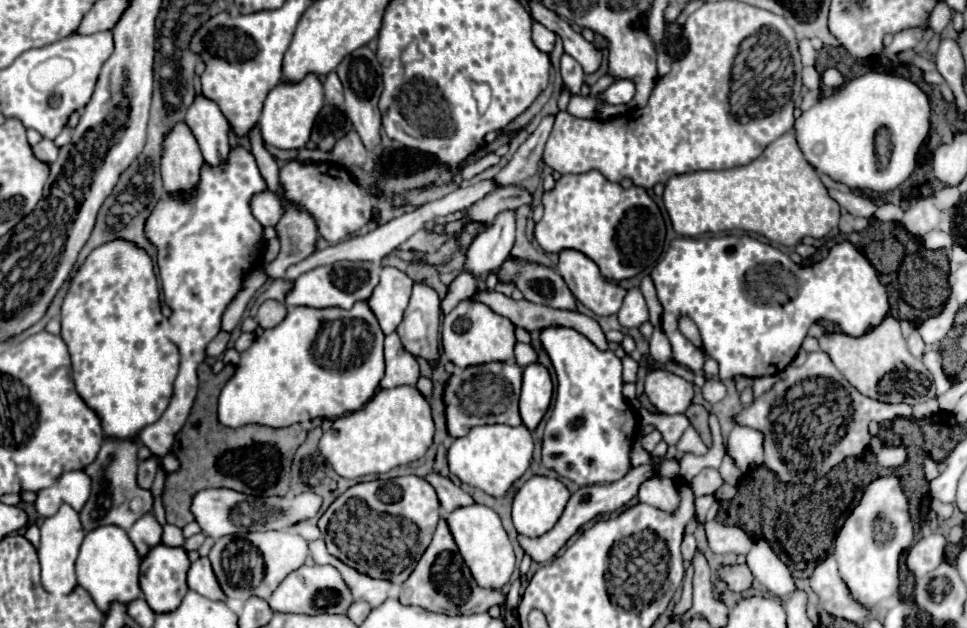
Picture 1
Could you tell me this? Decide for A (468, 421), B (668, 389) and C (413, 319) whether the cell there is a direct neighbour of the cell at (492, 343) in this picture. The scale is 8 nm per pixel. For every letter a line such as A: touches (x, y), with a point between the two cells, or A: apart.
A: touches (485, 363)
B: apart
C: touches (439, 337)

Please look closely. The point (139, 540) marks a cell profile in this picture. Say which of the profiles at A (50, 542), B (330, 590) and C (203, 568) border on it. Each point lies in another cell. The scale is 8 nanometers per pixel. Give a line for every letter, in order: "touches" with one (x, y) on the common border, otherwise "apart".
A: apart
B: apart
C: apart

